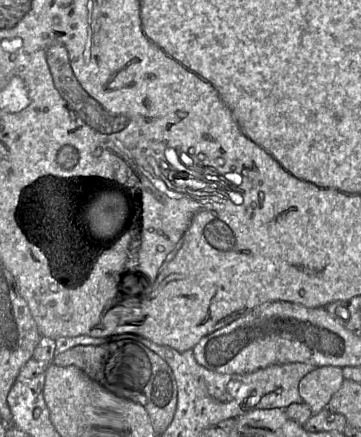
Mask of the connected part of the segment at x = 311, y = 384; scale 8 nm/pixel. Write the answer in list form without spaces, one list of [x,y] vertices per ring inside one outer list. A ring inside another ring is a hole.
[[[331,365],[317,367],[300,380],[299,394],[313,414],[317,414],[324,409],[333,394],[342,385],[345,379],[342,369]]]

